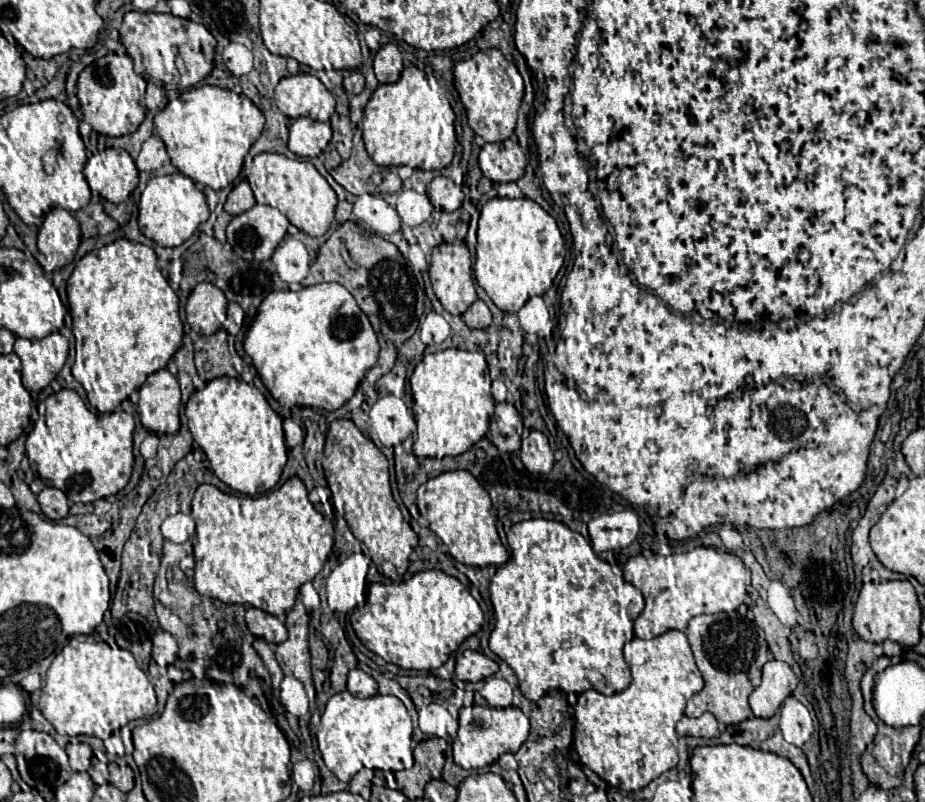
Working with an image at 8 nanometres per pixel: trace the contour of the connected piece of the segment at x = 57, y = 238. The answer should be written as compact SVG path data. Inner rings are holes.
M53 208L43 226L39 228L37 250L39 264L45 272L53 272L63 268L75 258L79 248L79 224L77 220L63 208Z

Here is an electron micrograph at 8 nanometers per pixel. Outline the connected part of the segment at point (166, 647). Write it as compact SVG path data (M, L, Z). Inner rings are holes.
M157 630L153 634L153 660L159 666L169 666L173 664L177 658L177 640L165 632L165 630Z

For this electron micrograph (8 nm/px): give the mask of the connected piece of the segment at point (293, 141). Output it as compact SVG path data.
M297 118L289 126L289 150L303 158L319 156L331 140L331 126L311 118Z

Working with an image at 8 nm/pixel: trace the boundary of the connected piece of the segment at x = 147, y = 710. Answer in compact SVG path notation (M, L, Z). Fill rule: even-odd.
M73 637L47 670L39 710L61 736L87 734L105 740L131 720L151 718L157 712L157 700L153 684L131 652L111 648L105 641L81 642Z

